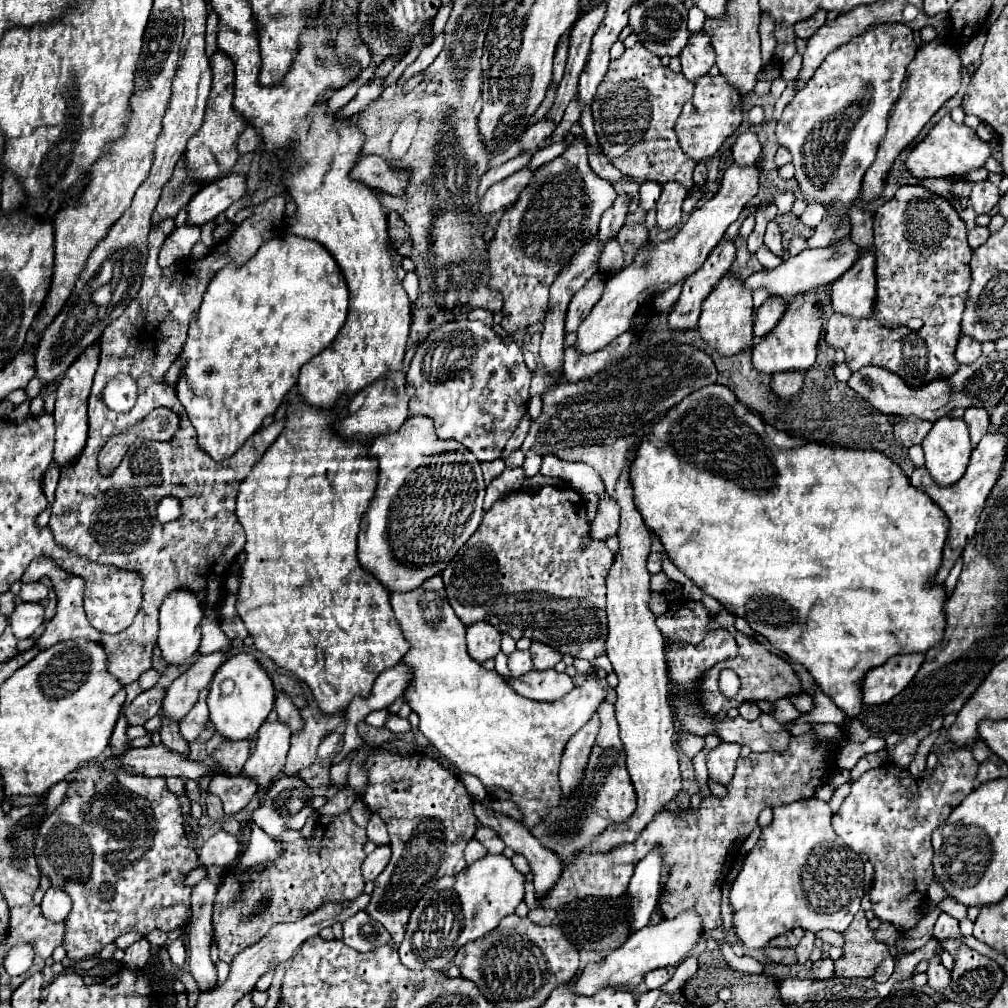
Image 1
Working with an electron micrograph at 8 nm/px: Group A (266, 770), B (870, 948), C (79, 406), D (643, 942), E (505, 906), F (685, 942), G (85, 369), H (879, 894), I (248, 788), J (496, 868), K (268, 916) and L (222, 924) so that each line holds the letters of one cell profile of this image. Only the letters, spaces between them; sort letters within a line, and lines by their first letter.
A
B
C G
D F
E J
H
I
K L

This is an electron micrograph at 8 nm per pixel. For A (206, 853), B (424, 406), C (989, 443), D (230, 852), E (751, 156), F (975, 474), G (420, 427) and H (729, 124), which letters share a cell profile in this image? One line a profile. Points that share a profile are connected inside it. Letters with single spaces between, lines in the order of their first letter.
A D
B
C F
E
G
H

